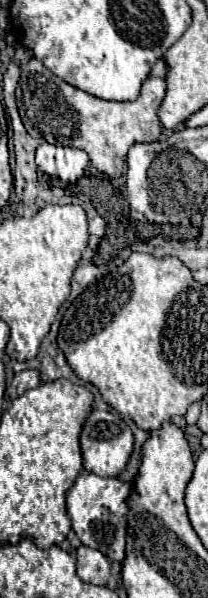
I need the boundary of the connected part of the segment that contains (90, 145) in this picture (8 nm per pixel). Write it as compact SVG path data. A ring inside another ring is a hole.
M31 60L21 70L19 94L17 94L19 114L29 132L35 128L47 140L51 134L55 142L61 146L73 146L85 150L91 164L109 178L119 178L123 174L129 146L133 146L135 142L159 140L161 122L157 118L157 110L161 98L165 98L165 78L149 76L147 82L143 84L139 98L133 102L109 102L67 84L65 80L57 78L51 70L47 70L39 60ZM73 110L79 116L79 122L75 126L75 136L73 136Z

